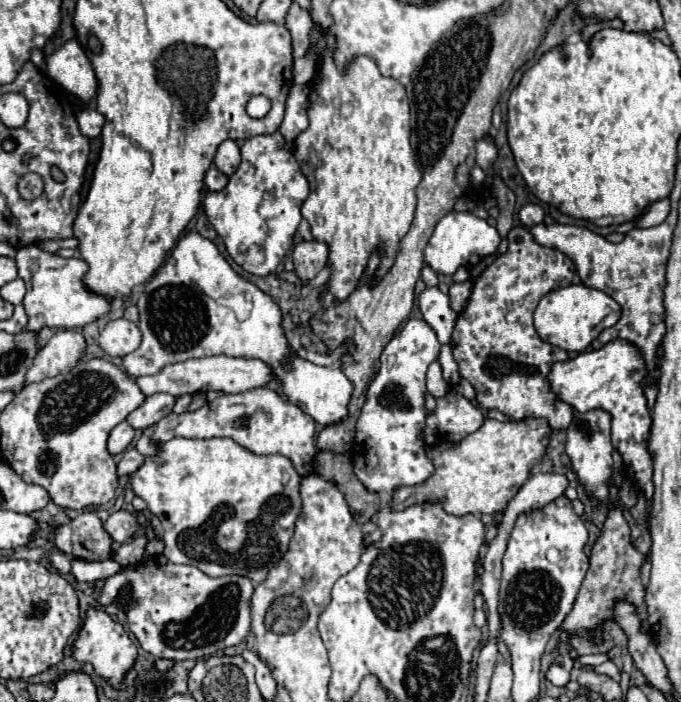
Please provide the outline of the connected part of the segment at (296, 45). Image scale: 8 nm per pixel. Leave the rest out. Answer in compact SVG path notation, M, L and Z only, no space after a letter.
M293 2L287 16L285 16L285 26L293 38L293 58L305 56L307 48L311 44L309 32L313 28L313 20L311 20L309 10L305 10L297 2Z

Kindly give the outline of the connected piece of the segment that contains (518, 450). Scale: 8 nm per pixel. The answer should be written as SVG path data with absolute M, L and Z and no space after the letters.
M523 418L523 420L485 420L483 426L465 436L463 442L441 443L429 448L429 456L435 464L435 474L419 486L397 488L393 492L391 508L403 510L411 504L419 504L423 500L445 498L445 508L449 514L465 516L465 514L495 514L503 512L509 500L517 494L517 490L527 482L531 470L543 460L551 426L545 418Z

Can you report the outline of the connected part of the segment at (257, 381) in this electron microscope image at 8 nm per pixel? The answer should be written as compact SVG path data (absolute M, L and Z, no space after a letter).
M211 356L211 358L185 360L185 362L171 364L171 366L163 368L155 376L135 378L139 390L145 396L151 396L155 392L169 392L173 396L181 396L181 394L195 394L199 390L237 394L237 392L265 386L269 380L271 380L271 368L267 368L267 364L263 364L261 360L243 360L243 358L231 358L231 356Z

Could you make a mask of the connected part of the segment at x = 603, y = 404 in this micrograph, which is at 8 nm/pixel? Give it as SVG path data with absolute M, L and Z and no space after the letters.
M611 340L599 350L581 352L579 356L555 364L549 372L549 382L553 392L571 404L577 412L589 412L595 408L603 408L613 416L611 442L623 458L625 478L651 502L653 496L653 466L651 456L647 452L647 438L651 428L651 412L647 408L647 398L643 392L643 378L647 376L645 360L641 350L627 340Z

